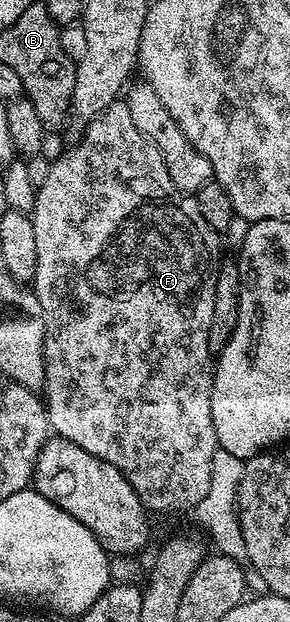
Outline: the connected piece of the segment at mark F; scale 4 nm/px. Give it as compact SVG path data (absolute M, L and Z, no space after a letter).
M117 99L110 103L110 107L106 107L106 111L91 121L71 148L69 153L52 161L46 183L42 183L42 187L36 191L36 202L30 214L36 236L34 251L38 251L36 270L30 285L38 303L42 303L46 322L42 400L48 410L48 423L55 436L118 467L118 471L122 471L125 479L140 494L140 502L144 504L145 510L157 509L160 513L180 513L183 509L192 511L209 490L211 464L218 448L212 418L214 357L208 352L208 332L210 319L214 319L214 287L216 272L222 260L222 241L218 233L202 219L195 196L174 187L174 179L170 179L170 171L166 171L166 163L158 147L154 147L154 143L150 143L146 135L138 131L138 127L134 127L127 100Z

